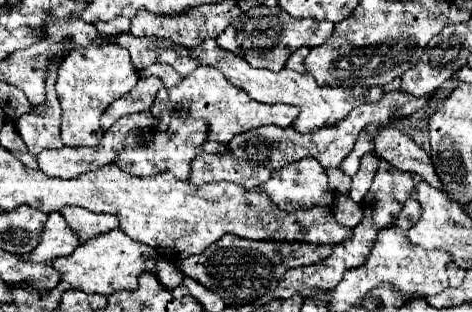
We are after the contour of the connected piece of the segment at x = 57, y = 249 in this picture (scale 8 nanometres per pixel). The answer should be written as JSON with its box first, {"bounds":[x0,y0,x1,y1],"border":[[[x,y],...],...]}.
{"bounds":[23,212,81,262],"border":[[[53,212],[47,218],[39,246],[23,258],[29,258],[31,262],[49,262],[55,258],[69,256],[77,248],[77,244],[81,244],[79,236],[71,230],[71,226],[59,212]]]}

